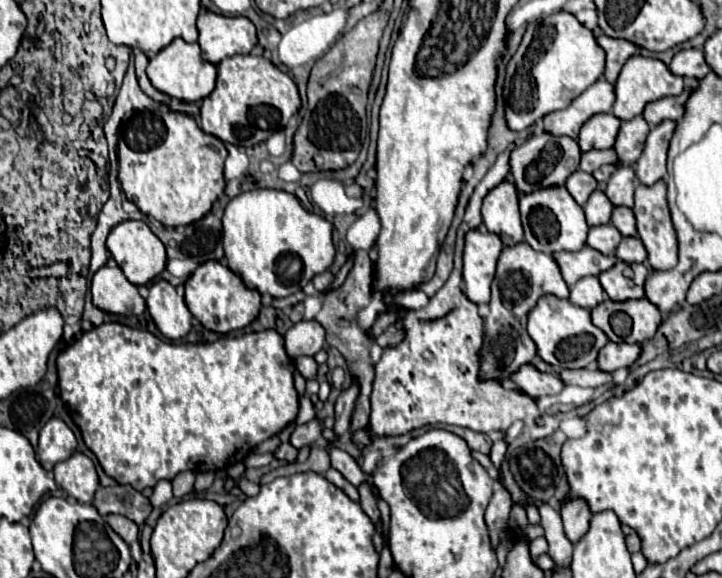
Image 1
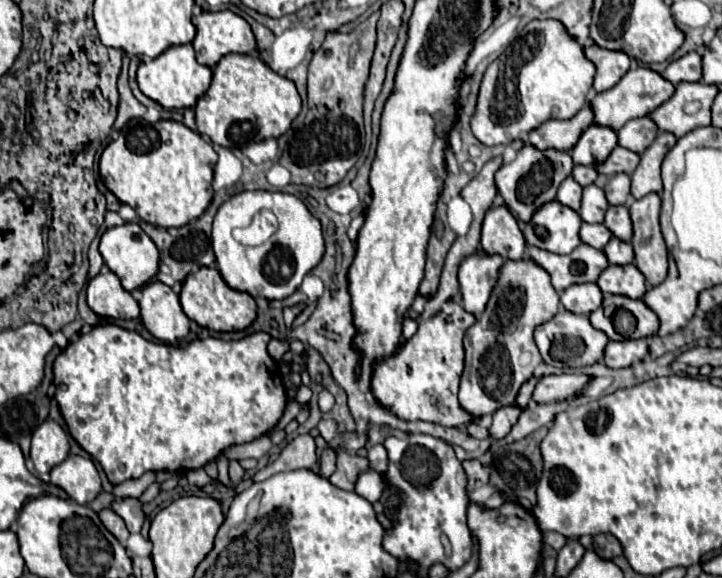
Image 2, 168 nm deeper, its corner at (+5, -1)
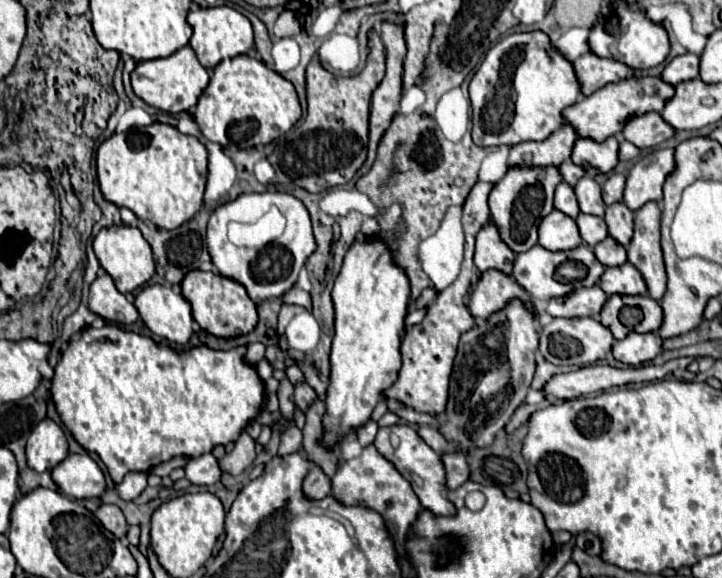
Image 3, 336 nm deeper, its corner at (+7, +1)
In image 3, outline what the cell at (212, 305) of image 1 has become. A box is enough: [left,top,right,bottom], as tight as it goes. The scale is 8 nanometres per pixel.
[181,271,257,337]

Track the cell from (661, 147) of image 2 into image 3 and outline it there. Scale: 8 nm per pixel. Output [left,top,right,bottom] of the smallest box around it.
[625,149,675,211]

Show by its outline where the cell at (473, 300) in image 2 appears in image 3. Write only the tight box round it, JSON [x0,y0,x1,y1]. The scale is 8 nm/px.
[469,271,537,319]

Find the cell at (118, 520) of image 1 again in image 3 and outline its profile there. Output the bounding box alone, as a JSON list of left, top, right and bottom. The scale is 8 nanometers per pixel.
[95,505,127,537]

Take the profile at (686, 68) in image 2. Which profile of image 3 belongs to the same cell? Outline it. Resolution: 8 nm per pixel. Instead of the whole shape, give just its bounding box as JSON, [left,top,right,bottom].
[661,53,699,85]

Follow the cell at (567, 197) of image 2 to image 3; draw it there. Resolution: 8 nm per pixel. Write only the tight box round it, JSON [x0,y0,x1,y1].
[555,183,579,217]

